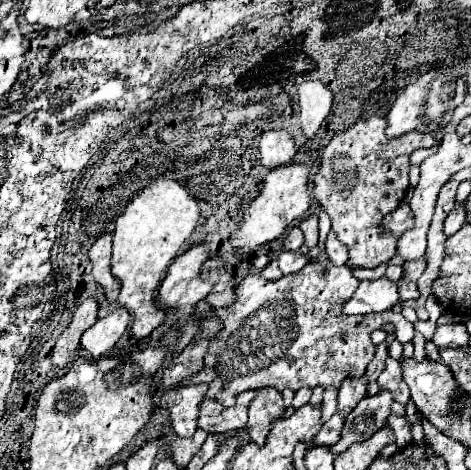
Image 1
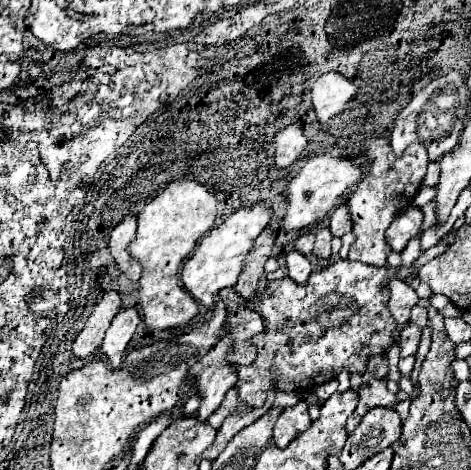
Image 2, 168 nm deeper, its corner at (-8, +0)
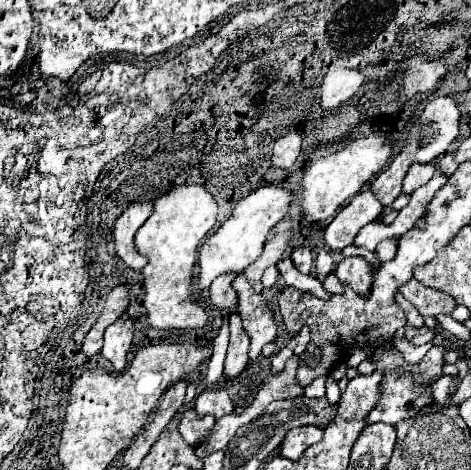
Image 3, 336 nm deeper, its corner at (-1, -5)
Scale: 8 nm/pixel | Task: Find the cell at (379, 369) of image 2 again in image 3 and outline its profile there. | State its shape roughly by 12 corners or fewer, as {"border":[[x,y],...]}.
{"border":[[443,346],[419,364],[377,348],[385,372],[381,400],[367,422],[397,422],[435,404],[423,388],[443,376]]}

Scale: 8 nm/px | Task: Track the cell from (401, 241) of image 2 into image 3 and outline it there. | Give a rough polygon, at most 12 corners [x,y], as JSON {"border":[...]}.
{"border":[[383,240],[375,248],[379,262],[393,260],[395,240]]}

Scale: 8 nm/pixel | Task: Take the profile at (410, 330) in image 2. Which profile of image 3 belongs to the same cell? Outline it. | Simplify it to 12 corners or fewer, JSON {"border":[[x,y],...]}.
{"border":[[427,326],[415,332],[411,338],[415,346],[431,342],[437,330]]}

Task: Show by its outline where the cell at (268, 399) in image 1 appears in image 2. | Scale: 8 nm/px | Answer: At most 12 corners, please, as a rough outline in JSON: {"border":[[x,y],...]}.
{"border":[[300,401],[282,409],[272,441],[284,449],[308,429],[308,405]]}

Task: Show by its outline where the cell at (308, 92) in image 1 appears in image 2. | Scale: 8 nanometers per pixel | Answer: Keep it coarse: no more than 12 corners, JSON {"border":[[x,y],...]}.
{"border":[[336,69],[312,75],[320,123],[346,109],[358,91]]}

